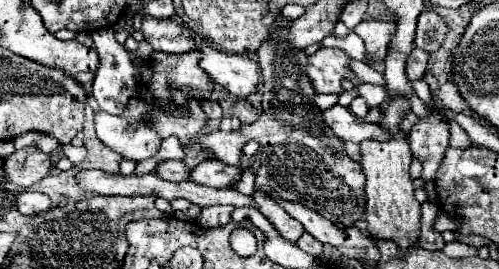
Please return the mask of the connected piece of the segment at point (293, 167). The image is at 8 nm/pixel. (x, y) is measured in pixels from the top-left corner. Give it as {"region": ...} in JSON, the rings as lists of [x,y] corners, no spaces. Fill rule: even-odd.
{"region":[[[286,17],[278,19],[276,23],[272,23],[268,41],[264,41],[262,47],[256,51],[258,65],[262,69],[262,79],[264,79],[262,115],[258,117],[258,121],[252,123],[252,125],[242,125],[240,131],[232,131],[232,133],[216,131],[216,133],[200,135],[200,143],[210,147],[220,161],[226,161],[224,153],[238,155],[238,149],[242,149],[246,141],[250,141],[250,139],[258,141],[260,143],[260,167],[258,167],[258,173],[256,173],[256,191],[276,193],[280,199],[304,203],[306,207],[310,207],[312,211],[320,213],[328,221],[342,223],[344,227],[350,227],[364,213],[364,209],[358,209],[358,205],[360,207],[366,205],[366,197],[364,197],[366,175],[364,175],[360,163],[352,161],[344,153],[344,141],[340,141],[334,135],[334,131],[324,123],[322,111],[314,105],[316,89],[314,89],[314,85],[312,85],[312,81],[310,81],[308,73],[306,73],[308,55],[304,53],[304,49],[294,49],[288,41],[276,41],[274,39],[276,31],[280,33],[288,25],[290,25],[290,19],[286,19]]]}

